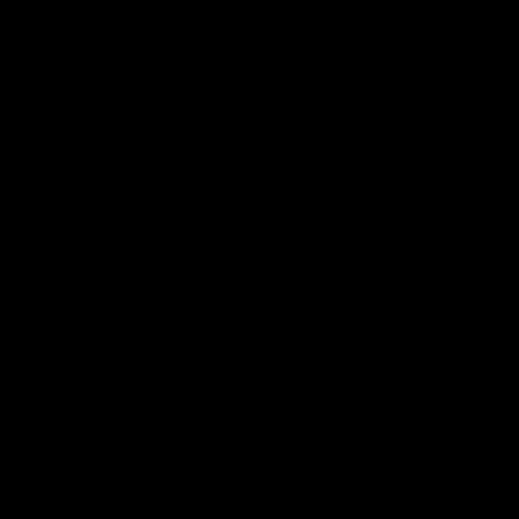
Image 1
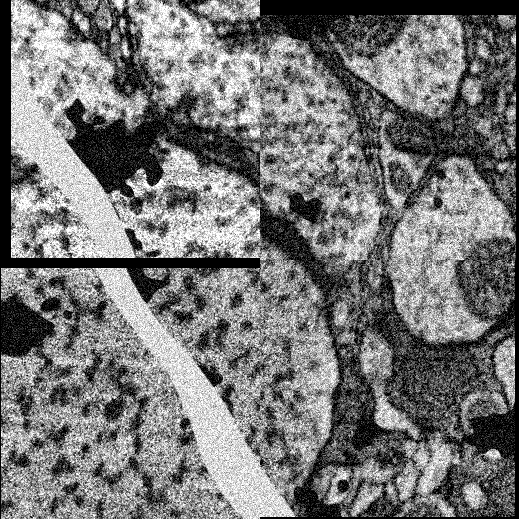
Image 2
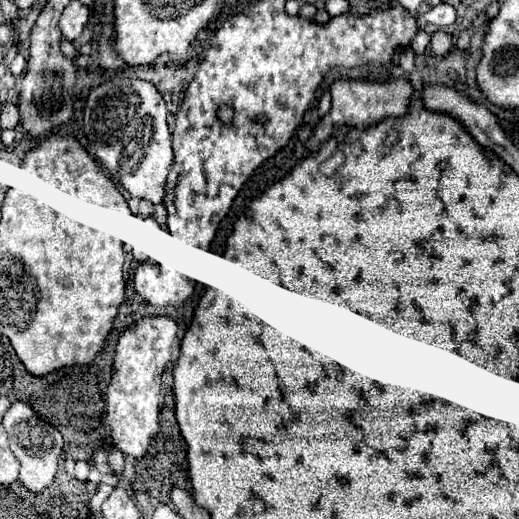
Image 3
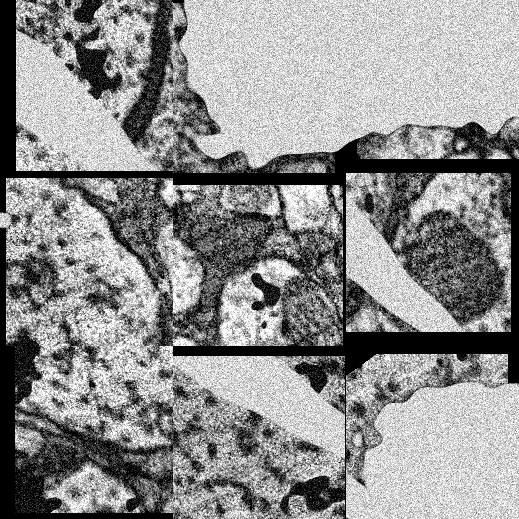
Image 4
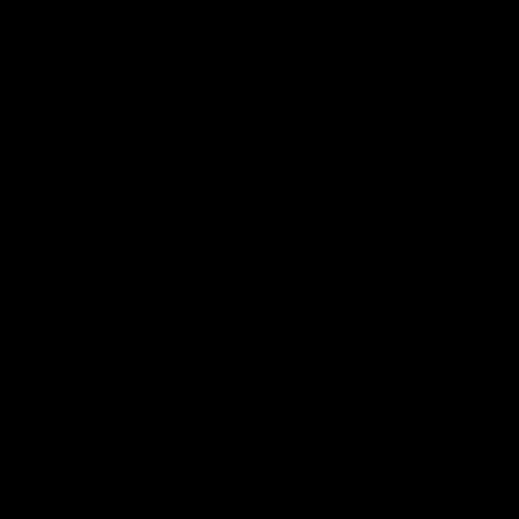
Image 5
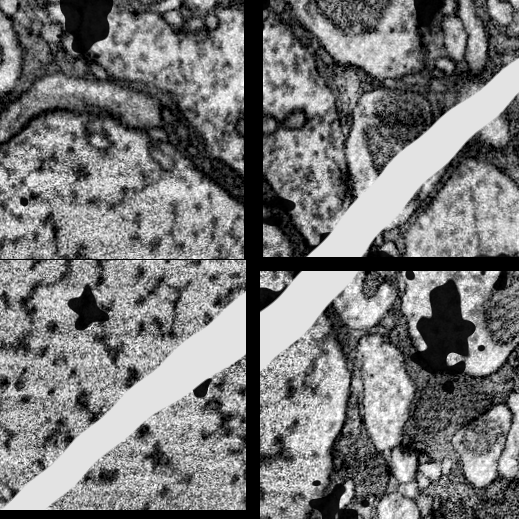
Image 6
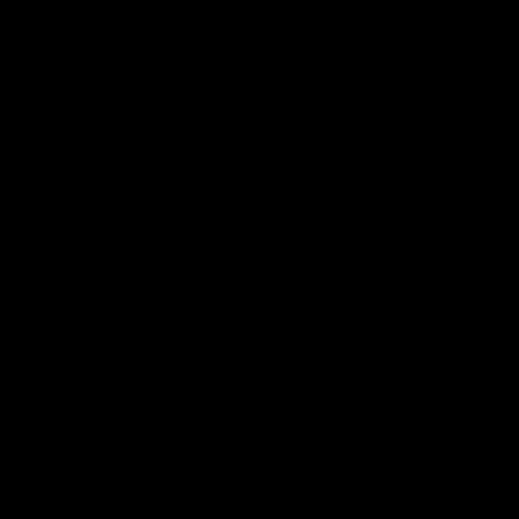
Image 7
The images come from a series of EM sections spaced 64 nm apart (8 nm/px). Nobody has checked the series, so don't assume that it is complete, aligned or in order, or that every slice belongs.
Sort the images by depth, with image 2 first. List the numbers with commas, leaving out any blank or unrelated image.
2, 4, 6, 3

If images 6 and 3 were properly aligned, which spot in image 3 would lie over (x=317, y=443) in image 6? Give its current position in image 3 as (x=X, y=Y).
(x=202, y=441)

